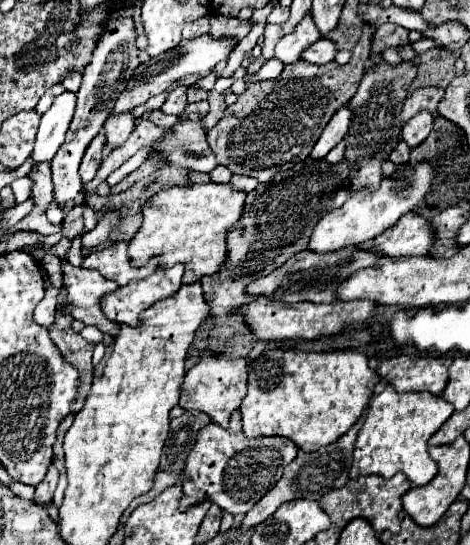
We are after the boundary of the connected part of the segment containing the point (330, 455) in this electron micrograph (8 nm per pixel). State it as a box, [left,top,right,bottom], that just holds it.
[243,411,365,529]

